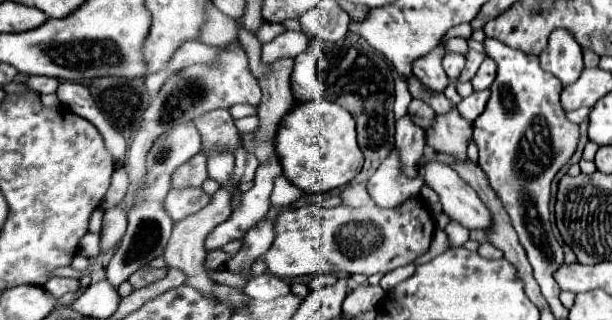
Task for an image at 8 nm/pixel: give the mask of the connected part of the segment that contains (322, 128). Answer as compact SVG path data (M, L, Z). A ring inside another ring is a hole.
M329 99L307 101L289 111L279 123L275 153L281 159L285 177L299 189L311 193L327 193L347 185L359 175L363 165L353 115Z

